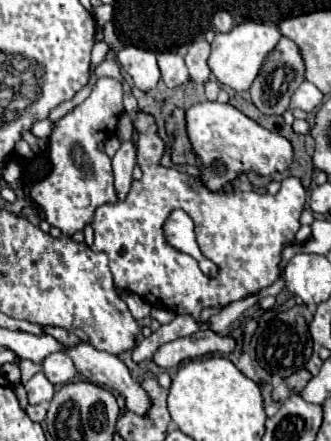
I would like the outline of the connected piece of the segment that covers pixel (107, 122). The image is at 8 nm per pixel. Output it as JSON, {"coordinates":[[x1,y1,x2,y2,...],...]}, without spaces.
{"coordinates":[[102,77,98,79,96,87,84,103,80,103,74,111,54,123,54,129,48,137,52,171,46,179,32,185,30,197,44,209,46,221,58,227,64,235,74,235,76,231,82,231,84,225,92,221,96,207,118,201,114,193,110,157,98,149,98,141,104,141,106,135,116,133,122,111,124,105,120,81]]}

